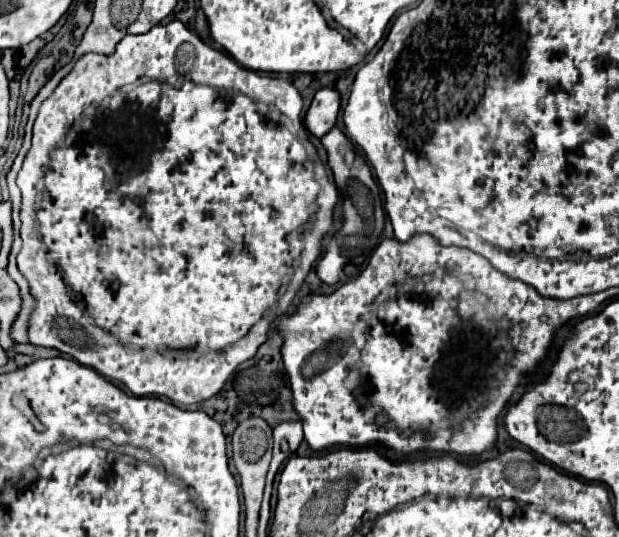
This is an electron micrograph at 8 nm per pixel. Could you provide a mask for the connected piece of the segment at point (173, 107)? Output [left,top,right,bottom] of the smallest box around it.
[17,19,339,405]

